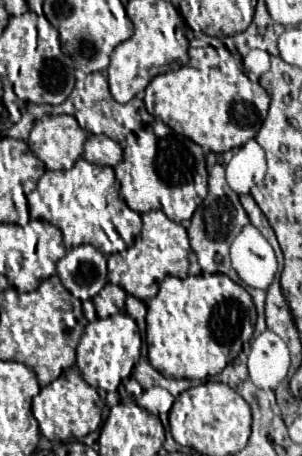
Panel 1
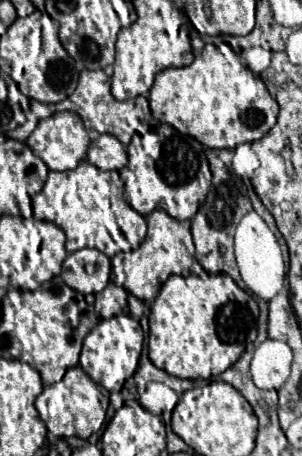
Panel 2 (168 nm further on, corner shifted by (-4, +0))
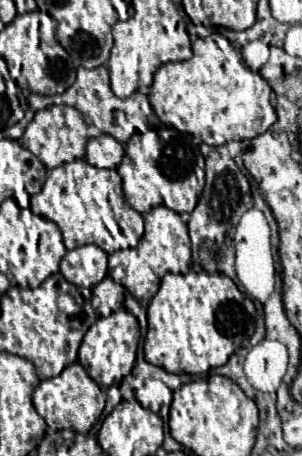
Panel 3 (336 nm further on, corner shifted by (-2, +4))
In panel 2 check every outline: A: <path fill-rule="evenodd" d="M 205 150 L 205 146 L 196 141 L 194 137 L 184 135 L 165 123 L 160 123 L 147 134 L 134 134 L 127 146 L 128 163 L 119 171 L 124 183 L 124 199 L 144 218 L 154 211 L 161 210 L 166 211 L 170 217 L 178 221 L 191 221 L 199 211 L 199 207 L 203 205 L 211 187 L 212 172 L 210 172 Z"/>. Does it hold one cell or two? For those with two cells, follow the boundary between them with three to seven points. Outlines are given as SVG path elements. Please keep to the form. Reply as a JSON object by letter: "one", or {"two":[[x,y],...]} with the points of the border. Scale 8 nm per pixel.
{"A":"one"}

